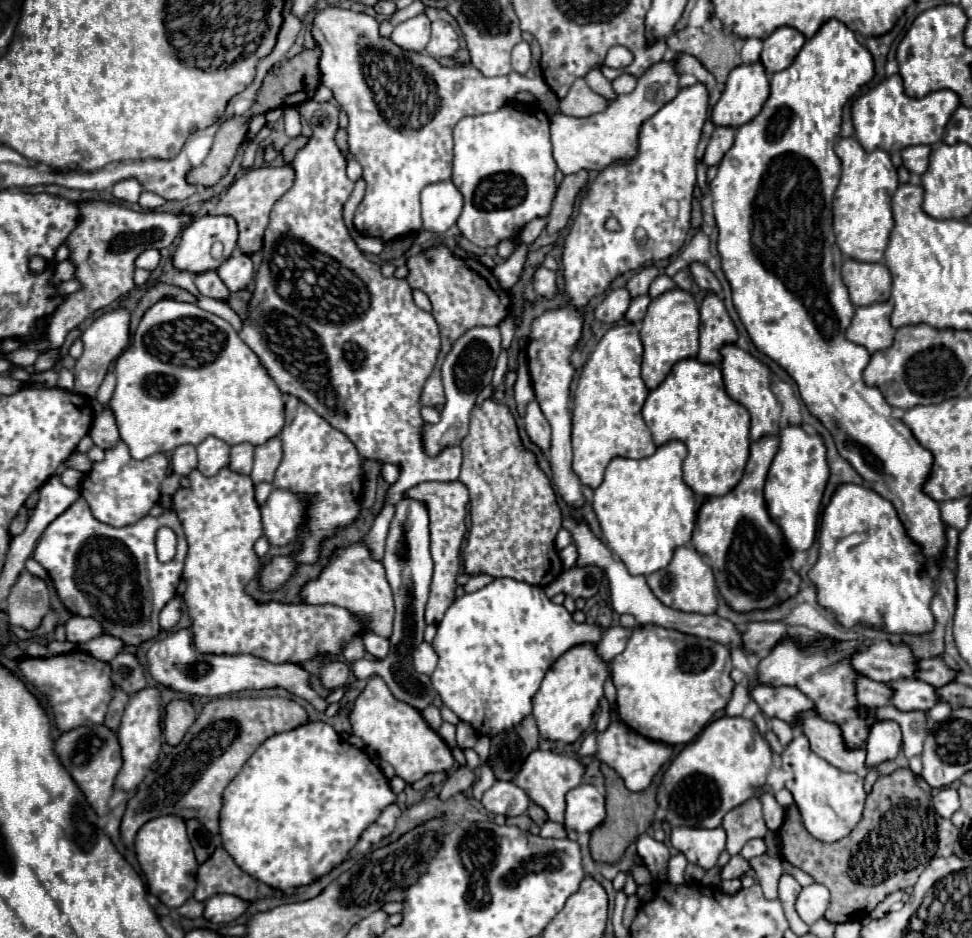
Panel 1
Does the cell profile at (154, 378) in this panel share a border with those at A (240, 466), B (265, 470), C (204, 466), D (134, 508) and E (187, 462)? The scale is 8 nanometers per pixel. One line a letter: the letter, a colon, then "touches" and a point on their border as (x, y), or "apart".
A: touches (244, 442)
B: touches (267, 441)
C: touches (216, 437)
D: touches (140, 459)
E: touches (183, 444)

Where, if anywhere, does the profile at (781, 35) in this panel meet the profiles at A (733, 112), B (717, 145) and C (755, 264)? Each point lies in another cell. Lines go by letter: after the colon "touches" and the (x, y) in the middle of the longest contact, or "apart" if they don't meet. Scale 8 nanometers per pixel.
A: touches (764, 67)
B: apart
C: touches (792, 60)

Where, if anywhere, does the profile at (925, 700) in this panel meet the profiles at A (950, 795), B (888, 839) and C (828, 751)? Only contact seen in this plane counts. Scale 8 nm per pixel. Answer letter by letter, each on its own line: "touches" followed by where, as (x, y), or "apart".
A: apart
B: apart
C: apart

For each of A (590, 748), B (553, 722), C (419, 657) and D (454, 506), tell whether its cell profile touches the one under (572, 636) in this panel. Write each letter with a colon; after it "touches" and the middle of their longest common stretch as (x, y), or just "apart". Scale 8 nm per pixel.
A: apart
B: touches (551, 667)
C: touches (436, 655)
D: touches (445, 611)

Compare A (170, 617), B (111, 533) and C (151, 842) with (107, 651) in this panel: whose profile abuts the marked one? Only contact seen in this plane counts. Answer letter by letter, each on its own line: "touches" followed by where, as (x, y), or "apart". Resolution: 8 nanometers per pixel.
A: apart
B: touches (115, 637)
C: apart

